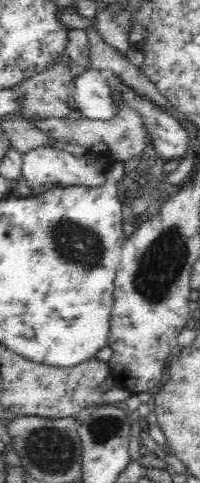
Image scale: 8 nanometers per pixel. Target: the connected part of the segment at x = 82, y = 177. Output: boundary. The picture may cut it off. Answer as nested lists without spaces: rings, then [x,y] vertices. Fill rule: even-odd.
[[[45,146],[29,148],[22,155],[20,175],[25,178],[31,189],[36,189],[45,183],[55,183],[58,186],[83,185],[85,187],[101,187],[105,185],[107,175],[113,171],[114,162],[117,159],[112,157],[111,152],[101,148],[90,150],[86,156],[77,156],[69,151]]]

